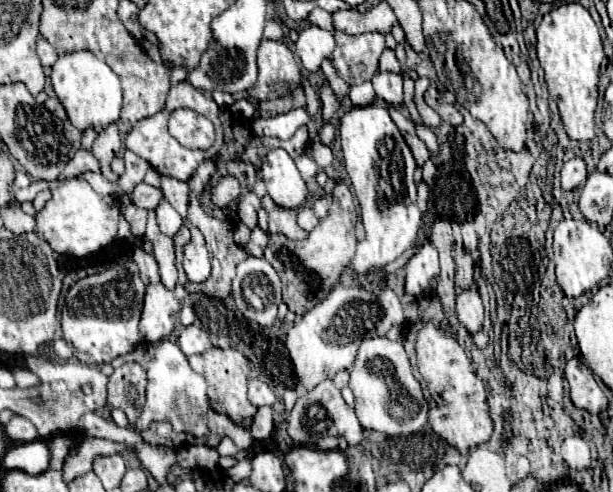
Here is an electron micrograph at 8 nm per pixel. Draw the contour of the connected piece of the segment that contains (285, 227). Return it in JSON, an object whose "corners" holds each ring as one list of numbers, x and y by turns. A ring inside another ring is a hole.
{"corners":[[265,195,261,199,265,211,269,213,269,233,283,233,289,239,305,239,309,233,303,231,297,223,295,223,295,211,293,209,283,209,277,207,275,201]]}

